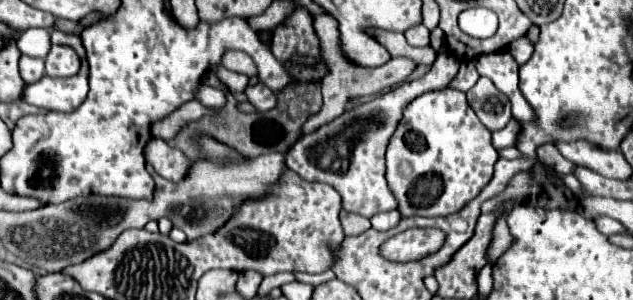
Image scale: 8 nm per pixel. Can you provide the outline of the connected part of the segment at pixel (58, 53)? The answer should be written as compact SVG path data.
M53 44L51 46L51 52L47 54L45 58L45 72L47 76L73 76L79 72L79 56L75 54L75 50L71 46L59 46L59 44Z

